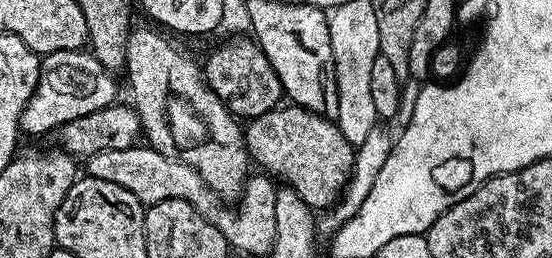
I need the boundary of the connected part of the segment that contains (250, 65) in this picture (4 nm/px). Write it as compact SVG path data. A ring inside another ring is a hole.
M254 37L231 38L223 42L207 58L207 63L202 63L201 69L209 88L227 106L230 114L236 119L250 120L261 116L265 112L276 109L284 101L283 85L273 72L273 64L265 56L265 52Z

